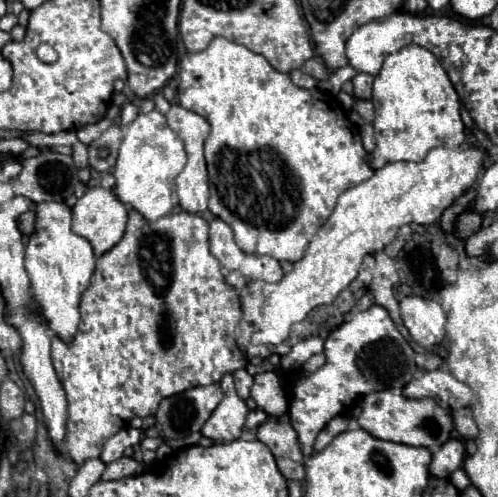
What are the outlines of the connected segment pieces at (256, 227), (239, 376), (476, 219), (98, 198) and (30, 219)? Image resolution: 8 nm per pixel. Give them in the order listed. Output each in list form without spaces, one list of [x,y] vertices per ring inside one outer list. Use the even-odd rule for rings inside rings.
[[[214,38],[206,50],[202,52],[190,52],[180,60],[180,86],[178,86],[178,102],[180,106],[184,106],[186,110],[192,110],[196,114],[200,114],[202,118],[208,120],[210,124],[210,134],[204,142],[204,156],[206,156],[206,164],[208,164],[208,176],[210,176],[210,202],[208,202],[208,210],[222,218],[234,232],[234,240],[236,244],[246,252],[246,254],[266,254],[276,258],[278,262],[296,262],[304,256],[304,248],[308,244],[308,240],[312,238],[312,234],[328,220],[328,216],[332,214],[338,196],[352,188],[362,184],[364,180],[368,180],[374,170],[368,166],[366,162],[366,150],[362,144],[358,144],[354,140],[354,132],[348,126],[346,114],[341,108],[332,108],[328,106],[324,100],[316,98],[312,90],[304,90],[298,88],[288,74],[282,74],[274,68],[270,68],[268,60],[264,56],[258,56],[256,52],[250,52],[246,46],[230,42],[226,38]]]
[[[242,368],[242,370],[236,370],[236,372],[234,372],[234,382],[236,382],[236,392],[238,392],[238,396],[240,396],[242,400],[246,400],[254,378]]]
[[[470,212],[462,214],[460,220],[458,220],[458,236],[460,238],[470,236],[474,230],[480,228],[480,222],[482,222],[482,218],[478,214],[470,214]]]
[[[102,186],[88,188],[86,194],[78,198],[76,206],[72,208],[72,232],[86,238],[92,244],[96,256],[102,256],[104,252],[108,252],[124,236],[126,222],[128,222],[126,206],[118,200],[118,196],[112,190],[106,190]]]
[[[29,210],[26,214],[22,214],[22,218],[20,218],[20,230],[30,236],[32,230],[34,230],[35,219],[36,215],[34,210]]]

